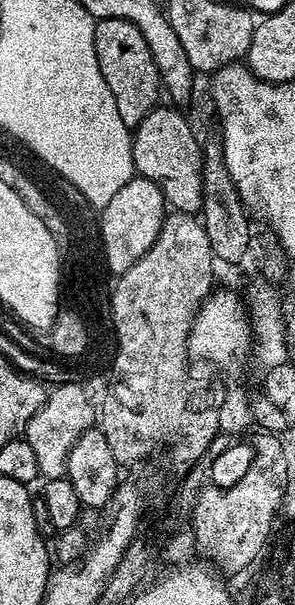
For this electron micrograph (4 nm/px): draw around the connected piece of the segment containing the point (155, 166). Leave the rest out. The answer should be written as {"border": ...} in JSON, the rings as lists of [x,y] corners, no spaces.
{"border":[[[157,105],[134,128],[132,134],[132,155],[136,165],[135,173],[148,178],[160,186],[165,203],[173,211],[182,214],[199,215],[203,208],[203,158],[201,139],[196,139],[192,126],[171,105]]]}

